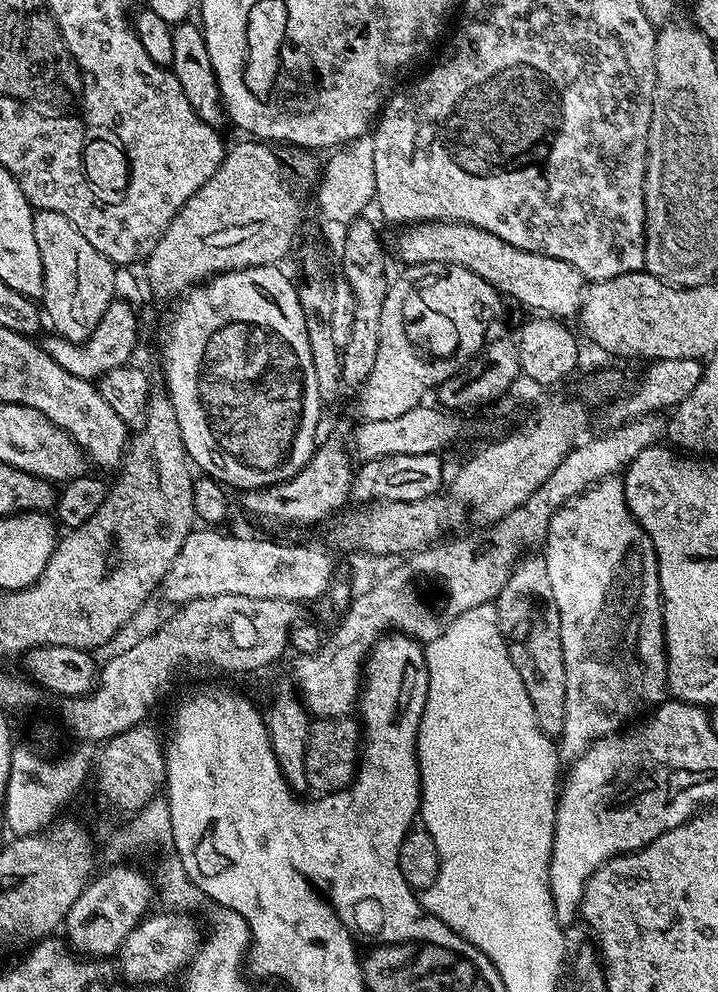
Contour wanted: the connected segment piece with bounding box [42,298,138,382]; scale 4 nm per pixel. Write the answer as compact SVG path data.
M112 299L110 306L106 306L106 314L98 322L98 326L86 340L75 344L73 340L67 340L55 334L48 334L42 340L42 347L62 370L74 374L83 380L99 381L108 371L118 370L127 365L136 352L136 330L138 331L138 312L135 307L124 300Z

